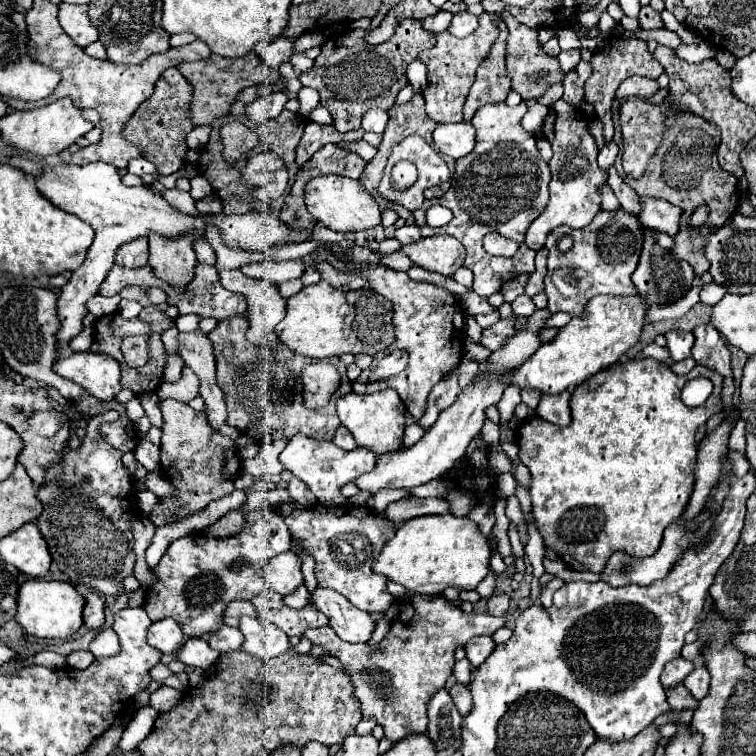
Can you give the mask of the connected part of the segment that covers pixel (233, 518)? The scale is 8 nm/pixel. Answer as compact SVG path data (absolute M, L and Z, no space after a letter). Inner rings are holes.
M229 511L217 523L209 525L203 533L209 535L209 537L217 537L217 539L219 537L231 537L231 535L237 535L243 529L243 523L245 523L245 515L243 513Z

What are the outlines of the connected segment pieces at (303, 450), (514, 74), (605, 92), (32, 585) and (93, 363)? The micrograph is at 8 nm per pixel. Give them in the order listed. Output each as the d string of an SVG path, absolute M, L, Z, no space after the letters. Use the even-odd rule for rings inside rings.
M295 435L279 455L279 461L285 465L285 469L289 469L295 477L299 477L303 483L307 483L307 487L317 495L319 503L329 505L329 507L347 503L347 499L339 493L339 487L345 483L351 483L359 475L371 471L375 467L375 459L377 459L377 455L369 449L343 451L331 441L315 441L307 435Z
M503 11L499 17L501 17L501 19L507 23L507 27L509 27L507 67L509 67L509 77L511 77L511 81L513 81L513 83L511 83L511 85L513 85L513 91L517 91L525 101L538 101L551 83L557 83L557 81L561 83L561 81L564 80L564 75L561 75L561 71L559 71L559 61L557 61L557 57L549 57L549 55L543 51L543 47L541 47L541 43L539 43L539 39L537 39L537 31L535 31L535 29L531 29L531 27L527 27L527 25L521 25L521 23L519 23L511 13L507 13L507 11ZM537 73L545 73L543 85L535 83L533 76L537 75Z
M613 35L607 43L605 51L597 51L593 55L593 75L585 85L585 101L595 107L597 119L603 123L603 137L605 143L613 139L613 123L611 123L611 101L615 99L615 91L621 81L625 81L631 75L643 75L643 77L659 77L663 73L661 63L647 51L647 43L639 39L623 39L619 35Z
M31 579L19 587L15 621L29 635L43 637L43 639L65 639L83 625L83 607L85 607L85 599L83 595L77 593L73 583Z
M91 351L73 353L67 359L57 359L53 371L77 383L99 401L111 401L121 391L119 363L109 355Z

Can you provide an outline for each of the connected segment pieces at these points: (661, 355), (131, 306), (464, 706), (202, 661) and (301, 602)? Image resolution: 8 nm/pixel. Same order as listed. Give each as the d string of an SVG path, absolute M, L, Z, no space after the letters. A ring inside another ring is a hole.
M655 343L647 345L647 347L643 349L643 355L645 355L645 357L653 357L653 359L657 359L659 363L667 363L667 361L669 361L669 355L667 355L667 349L663 349L663 347L655 345Z
M122 299L119 303L118 312L124 319L137 317L142 306L135 300Z
M457 683L457 685L449 691L449 695L451 695L451 699L453 699L455 707L459 709L461 717L469 715L471 707L473 707L473 701L471 701L471 693L469 693L469 689L467 689L465 685L459 685L459 683Z
M201 637L187 639L183 647L177 651L177 659L183 661L189 667L199 667L199 669L209 669L219 657L219 651L211 649L209 643Z
M301 585L293 595L285 597L285 605L287 605L287 607L293 607L293 609L301 609L301 607L305 607L307 603L309 603L309 595L307 595L305 585Z

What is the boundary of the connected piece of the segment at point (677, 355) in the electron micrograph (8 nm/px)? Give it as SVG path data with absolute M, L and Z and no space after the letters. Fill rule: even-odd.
M669 331L667 335L667 349L671 353L671 361L683 361L691 357L691 347L693 347L693 333L689 331Z

